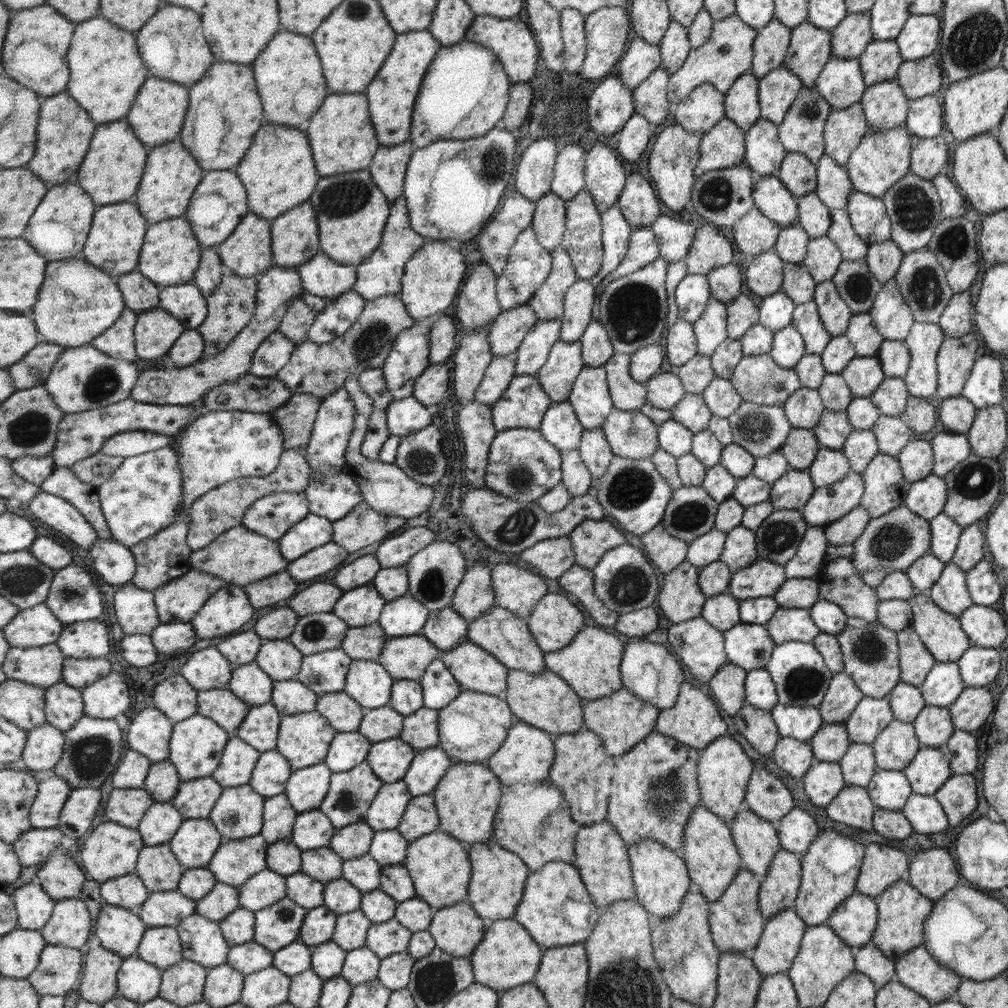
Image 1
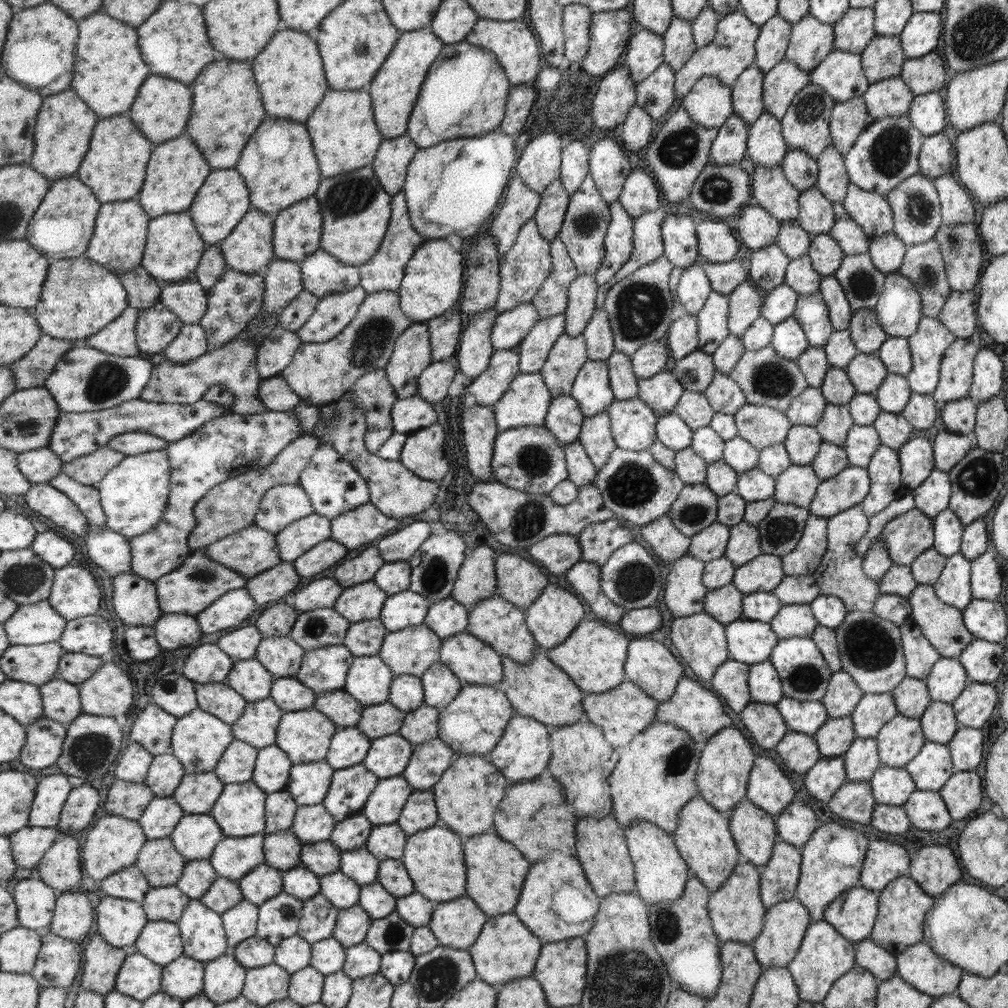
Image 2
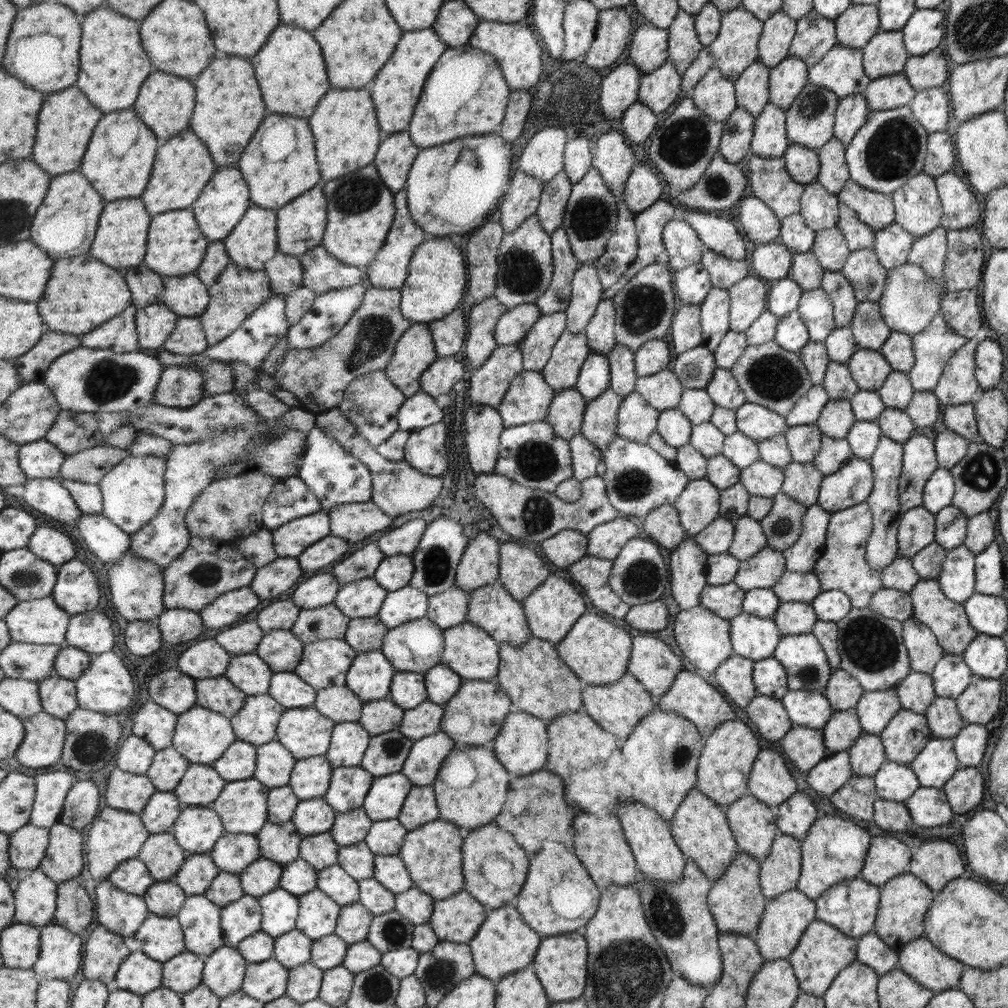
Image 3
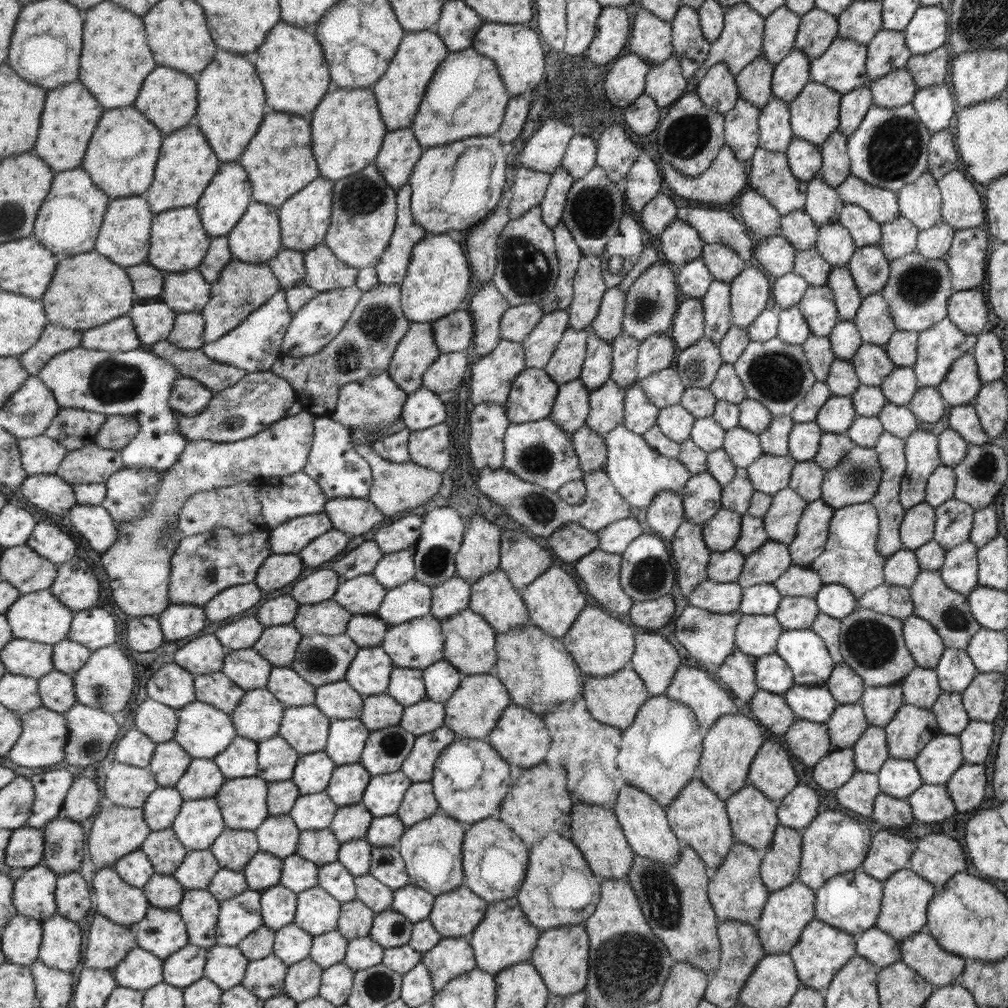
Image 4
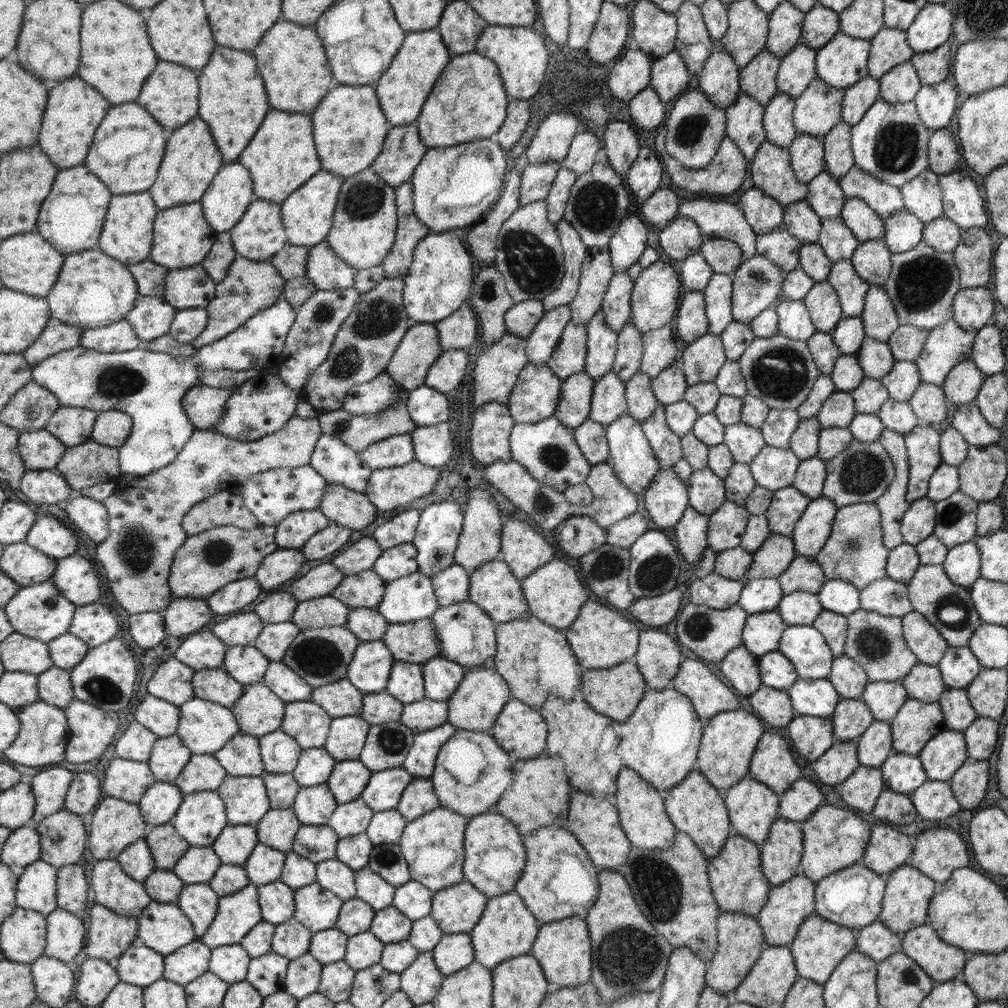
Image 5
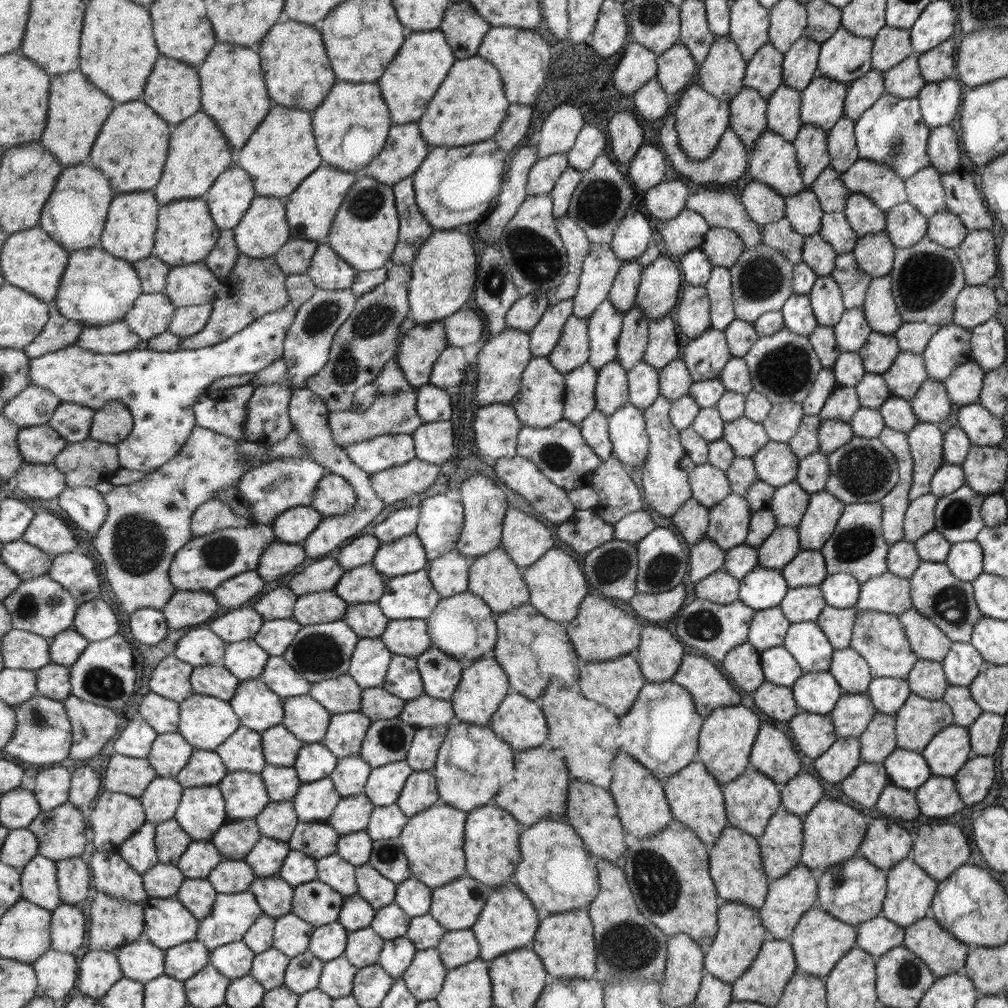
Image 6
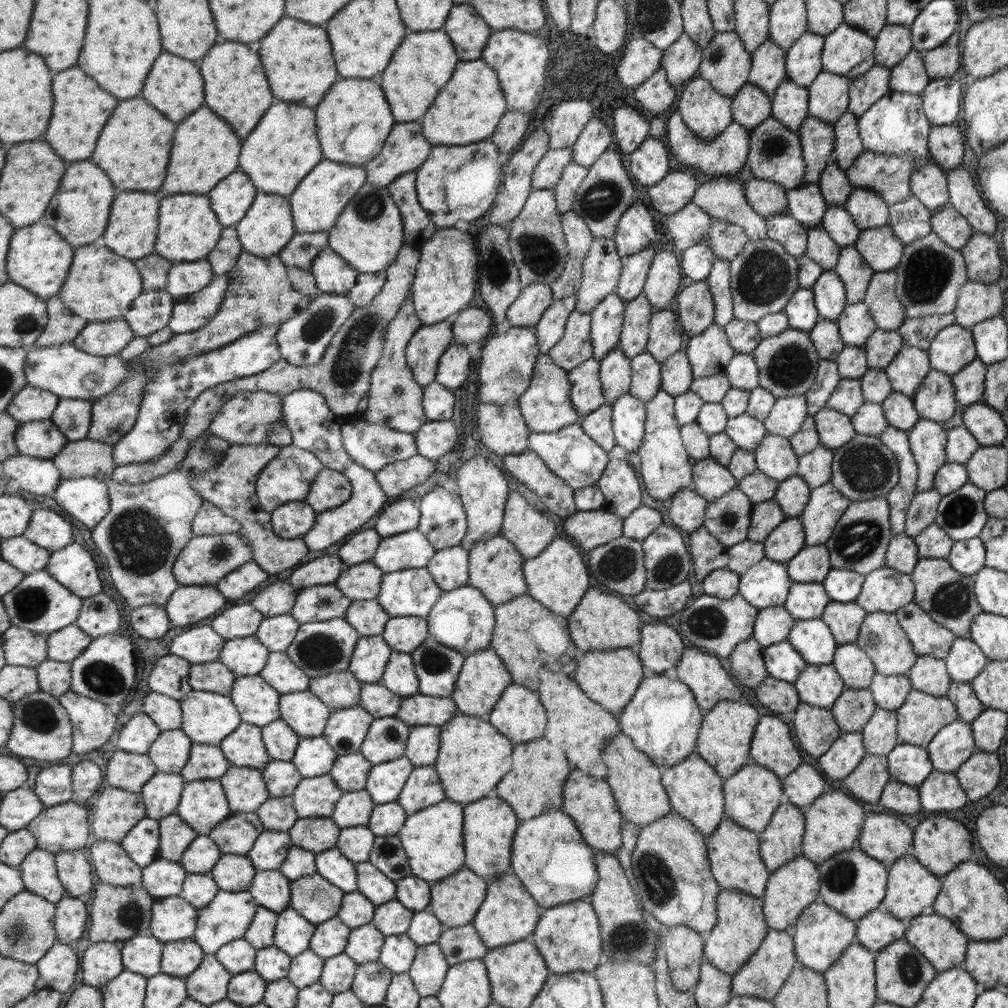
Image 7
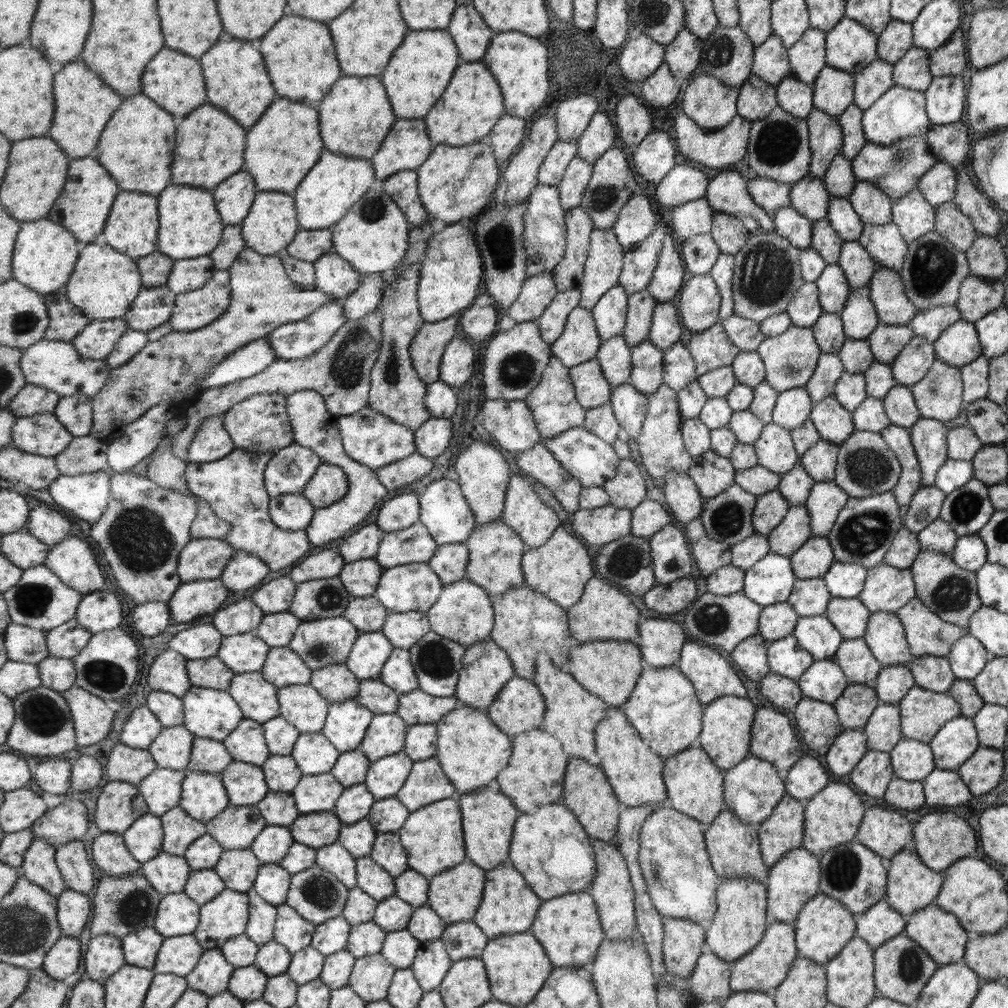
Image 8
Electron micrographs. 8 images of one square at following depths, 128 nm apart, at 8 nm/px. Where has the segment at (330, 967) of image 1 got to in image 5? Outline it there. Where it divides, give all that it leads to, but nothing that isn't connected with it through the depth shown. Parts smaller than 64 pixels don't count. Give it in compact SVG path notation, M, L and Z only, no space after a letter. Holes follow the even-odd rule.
M337 927L314 933L310 953L325 965L343 961L348 952L349 937Z

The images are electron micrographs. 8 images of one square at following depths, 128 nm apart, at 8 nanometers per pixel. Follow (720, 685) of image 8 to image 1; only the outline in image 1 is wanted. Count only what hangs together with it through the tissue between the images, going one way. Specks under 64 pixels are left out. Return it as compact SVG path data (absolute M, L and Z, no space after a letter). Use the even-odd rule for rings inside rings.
M688 682L680 688L680 696L676 705L671 709L663 709L660 712L656 730L665 736L676 738L679 742L683 742L695 750L702 750L710 742L716 740L717 736L723 736L727 732L727 726L719 718L715 704L703 692L699 692L698 688L693 688L693 685Z

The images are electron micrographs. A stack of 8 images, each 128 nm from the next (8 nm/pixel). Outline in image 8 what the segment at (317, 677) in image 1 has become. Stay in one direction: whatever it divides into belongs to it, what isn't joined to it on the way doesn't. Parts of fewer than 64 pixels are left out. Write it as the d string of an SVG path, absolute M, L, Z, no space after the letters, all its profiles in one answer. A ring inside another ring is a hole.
M327 618L317 621L305 621L297 630L296 636L288 646L295 650L305 664L313 671L330 664L347 664L360 631L347 618Z

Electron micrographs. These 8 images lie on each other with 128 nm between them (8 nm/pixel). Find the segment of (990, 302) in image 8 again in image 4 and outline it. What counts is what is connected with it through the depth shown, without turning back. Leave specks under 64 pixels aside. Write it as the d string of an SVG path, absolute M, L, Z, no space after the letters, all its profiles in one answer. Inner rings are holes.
M979 288L959 290L948 296L947 318L963 333L978 335L986 329L987 308Z

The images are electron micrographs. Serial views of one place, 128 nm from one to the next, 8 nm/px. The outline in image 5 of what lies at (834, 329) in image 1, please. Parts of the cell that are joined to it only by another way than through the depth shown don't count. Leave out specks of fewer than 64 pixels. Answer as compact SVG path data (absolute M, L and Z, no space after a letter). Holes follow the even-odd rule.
M849 258L831 263L826 282L837 295L841 316L859 316L868 285L856 275Z

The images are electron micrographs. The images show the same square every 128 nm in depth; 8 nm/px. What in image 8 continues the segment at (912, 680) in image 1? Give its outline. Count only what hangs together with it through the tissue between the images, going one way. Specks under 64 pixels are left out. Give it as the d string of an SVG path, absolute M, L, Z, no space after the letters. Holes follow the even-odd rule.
M913 597L894 614L903 626L912 657L945 657L953 642L967 634L966 629L941 621L917 597Z

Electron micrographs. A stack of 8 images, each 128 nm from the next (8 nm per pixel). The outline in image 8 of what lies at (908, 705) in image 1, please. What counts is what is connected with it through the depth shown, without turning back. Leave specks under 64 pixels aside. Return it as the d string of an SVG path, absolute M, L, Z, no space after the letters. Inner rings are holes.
M931 655L912 657L907 667L915 686L937 693L946 693L956 679L946 657Z

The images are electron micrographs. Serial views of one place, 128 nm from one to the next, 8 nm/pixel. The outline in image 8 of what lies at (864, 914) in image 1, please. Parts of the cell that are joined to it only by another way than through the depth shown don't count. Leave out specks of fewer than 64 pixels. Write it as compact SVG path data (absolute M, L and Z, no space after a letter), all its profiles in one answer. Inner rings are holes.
M855 839L826 850L818 861L818 892L840 902L851 913L863 913L885 894L886 863Z

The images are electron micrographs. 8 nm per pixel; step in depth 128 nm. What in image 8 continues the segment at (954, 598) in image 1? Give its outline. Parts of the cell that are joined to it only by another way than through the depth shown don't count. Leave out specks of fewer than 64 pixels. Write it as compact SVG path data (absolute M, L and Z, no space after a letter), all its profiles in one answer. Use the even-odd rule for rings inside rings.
M974 534L957 537L949 556L959 568L975 572L986 562L986 549L980 538Z

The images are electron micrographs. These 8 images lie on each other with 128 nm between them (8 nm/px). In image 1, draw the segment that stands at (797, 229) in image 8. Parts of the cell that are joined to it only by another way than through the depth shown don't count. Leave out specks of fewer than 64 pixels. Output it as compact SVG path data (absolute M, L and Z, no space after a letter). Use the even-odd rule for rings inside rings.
M773 250L752 257L745 270L746 292L763 298L780 291L783 265Z

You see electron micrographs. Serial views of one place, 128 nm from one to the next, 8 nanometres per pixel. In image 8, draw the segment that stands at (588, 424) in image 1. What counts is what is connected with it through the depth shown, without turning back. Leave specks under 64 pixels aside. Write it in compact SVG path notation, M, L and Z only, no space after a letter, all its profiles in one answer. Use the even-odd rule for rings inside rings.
M618 285L609 290L592 309L602 342L624 334L629 297L629 293Z

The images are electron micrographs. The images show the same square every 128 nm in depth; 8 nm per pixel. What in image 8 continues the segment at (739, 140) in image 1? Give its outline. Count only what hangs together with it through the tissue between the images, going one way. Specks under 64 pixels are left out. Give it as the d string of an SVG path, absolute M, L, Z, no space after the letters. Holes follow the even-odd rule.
M750 76L740 87L736 112L750 122L761 120L776 105L775 87Z

